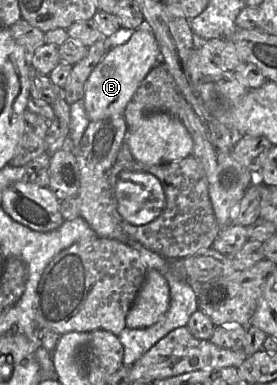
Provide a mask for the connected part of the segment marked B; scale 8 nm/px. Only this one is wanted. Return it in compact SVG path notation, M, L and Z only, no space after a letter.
M142 26L132 31L129 40L108 49L88 77L84 105L89 121L124 116L125 108L150 70L160 62L160 49L153 32Z

